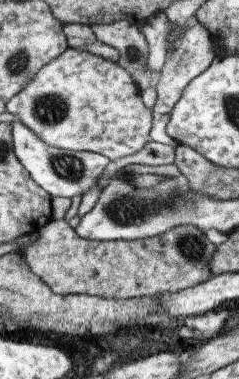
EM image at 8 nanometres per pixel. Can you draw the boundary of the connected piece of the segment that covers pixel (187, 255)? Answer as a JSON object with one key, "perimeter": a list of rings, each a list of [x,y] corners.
{"perimeter":[[[50,218],[36,233],[38,238],[20,252],[29,271],[59,295],[85,294],[107,299],[154,296],[193,287],[212,274],[207,262],[216,245],[194,225],[178,225],[155,237],[97,241],[79,237],[63,219]]]}

